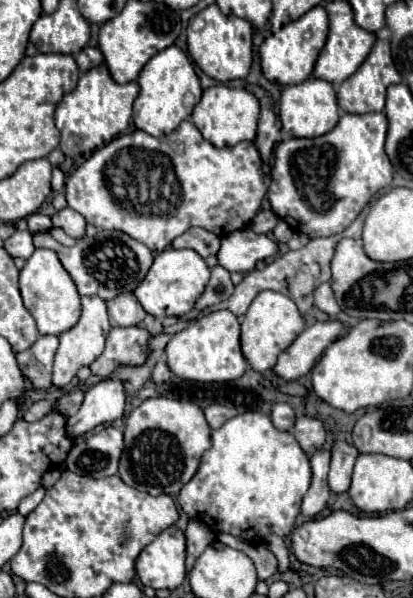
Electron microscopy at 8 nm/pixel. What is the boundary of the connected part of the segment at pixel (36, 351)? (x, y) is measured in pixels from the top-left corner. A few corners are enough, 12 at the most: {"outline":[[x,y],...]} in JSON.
{"outline":[[42,335],[16,355],[34,389],[52,387],[58,337]]}

